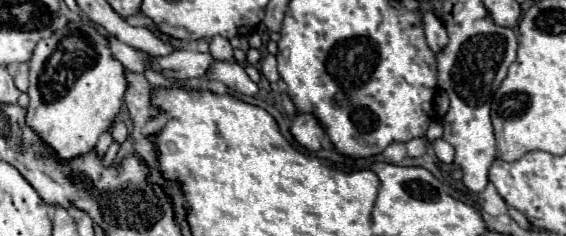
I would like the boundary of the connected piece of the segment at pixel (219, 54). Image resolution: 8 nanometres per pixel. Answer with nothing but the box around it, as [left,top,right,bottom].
[210,36,232,60]

